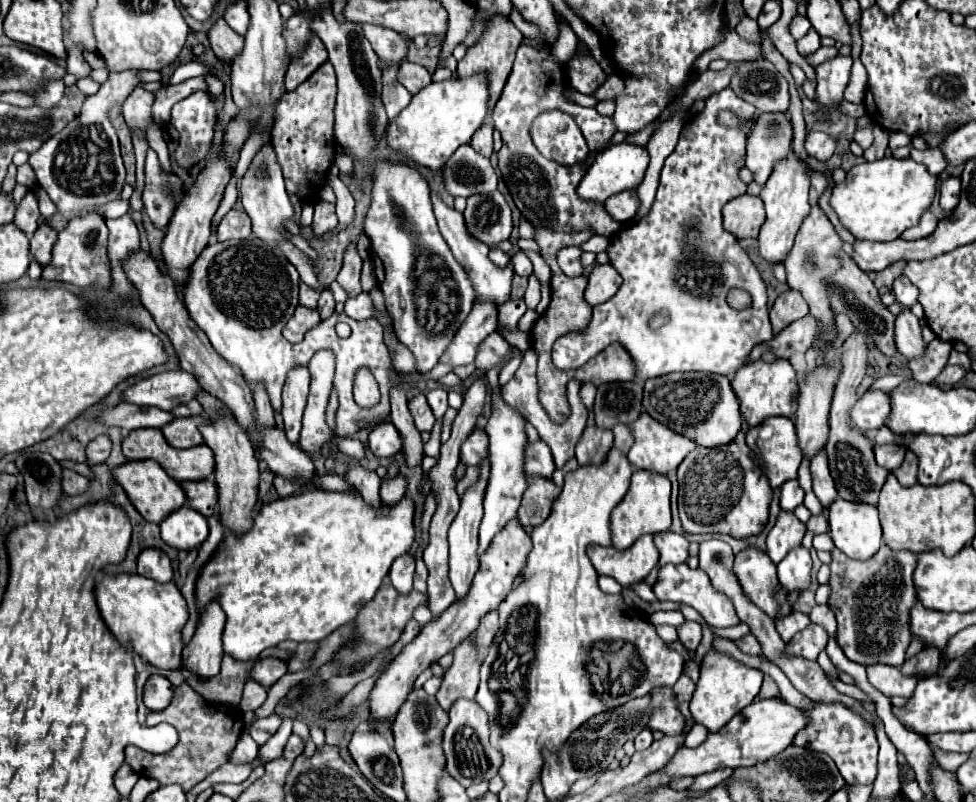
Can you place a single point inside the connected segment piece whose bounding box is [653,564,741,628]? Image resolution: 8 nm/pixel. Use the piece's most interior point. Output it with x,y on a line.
680,583

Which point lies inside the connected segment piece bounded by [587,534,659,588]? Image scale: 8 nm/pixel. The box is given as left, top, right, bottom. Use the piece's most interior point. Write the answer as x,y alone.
628,566

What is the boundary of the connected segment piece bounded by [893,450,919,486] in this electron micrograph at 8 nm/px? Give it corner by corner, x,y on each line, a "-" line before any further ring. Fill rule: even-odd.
909,450
907,456
905,456
905,462
893,470
893,474
897,476
897,480
903,484
903,486
913,486
917,482
917,468
919,468
919,460
917,456

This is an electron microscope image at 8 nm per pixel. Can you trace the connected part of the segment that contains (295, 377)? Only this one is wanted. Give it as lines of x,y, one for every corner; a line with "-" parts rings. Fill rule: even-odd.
307,368
291,370
287,376
287,384
283,388
283,410
281,410
281,416
285,420
285,436
291,444
297,444
299,440
307,394
309,394
309,370

